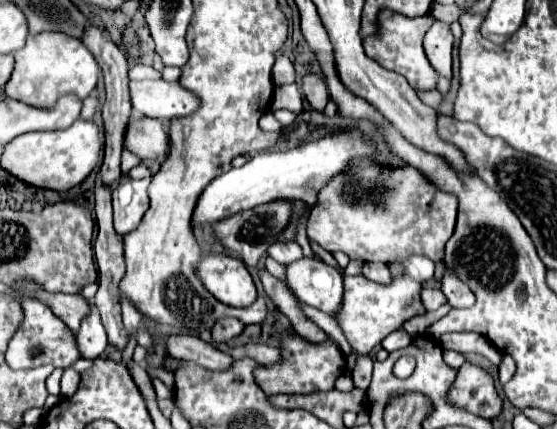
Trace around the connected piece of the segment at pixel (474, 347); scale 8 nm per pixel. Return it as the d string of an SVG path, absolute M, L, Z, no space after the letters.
M445 333L439 339L439 343L444 350L453 350L457 353L479 353L496 366L499 366L503 359L503 355L489 341L485 341L481 335L475 335L475 333Z

